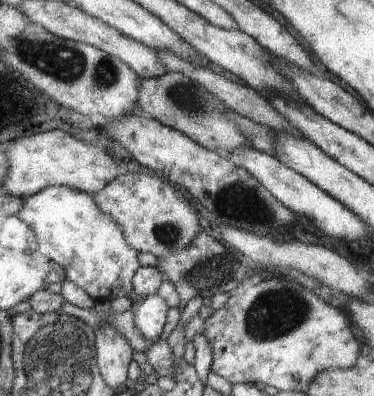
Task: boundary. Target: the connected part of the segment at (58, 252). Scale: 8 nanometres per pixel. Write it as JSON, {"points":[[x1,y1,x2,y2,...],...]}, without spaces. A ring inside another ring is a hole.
{"points":[[52,186,35,196,25,198,24,209,19,215,36,231,41,247,39,252,48,260,62,265,66,277,94,300,120,299,135,291,135,277,143,267,140,261,141,251,129,242,121,223,99,206,95,194,68,186]]}

